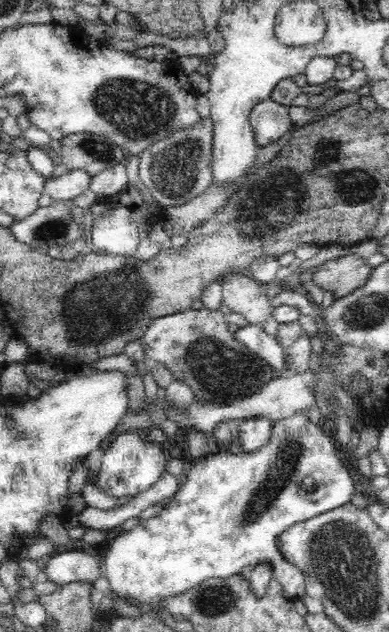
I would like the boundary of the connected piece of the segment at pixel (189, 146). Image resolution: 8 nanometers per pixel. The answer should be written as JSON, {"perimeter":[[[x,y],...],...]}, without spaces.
{"perimeter":[[[210,117],[204,118],[195,127],[176,131],[167,139],[155,141],[140,153],[139,178],[155,201],[164,207],[184,205],[210,187],[213,183],[213,133],[212,120]]]}

